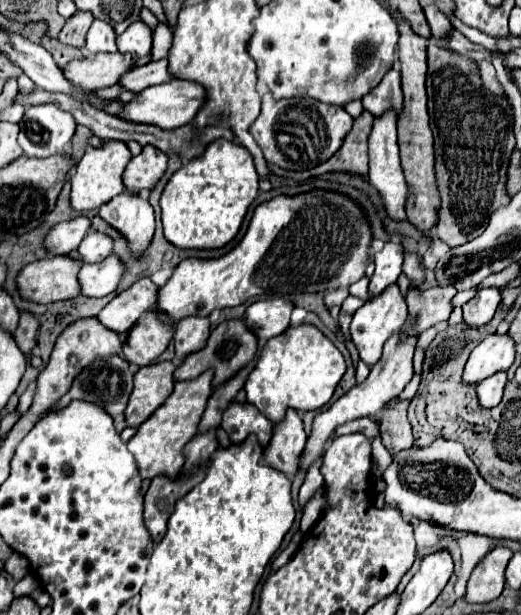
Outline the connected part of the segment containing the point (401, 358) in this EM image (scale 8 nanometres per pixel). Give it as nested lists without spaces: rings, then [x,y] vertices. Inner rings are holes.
[[[409,317],[407,319],[407,325],[401,329],[401,333],[395,333],[395,337],[391,337],[387,341],[387,345],[383,347],[383,355],[381,355],[379,363],[375,367],[371,367],[371,373],[369,373],[369,377],[363,383],[357,383],[351,391],[347,391],[345,395],[341,395],[333,405],[329,405],[327,409],[323,409],[323,411],[319,411],[315,415],[313,429],[311,429],[309,439],[307,439],[307,447],[303,449],[303,453],[299,457],[299,473],[307,473],[309,467],[321,457],[321,453],[325,449],[325,443],[335,435],[335,429],[337,427],[341,427],[343,423],[347,423],[351,419],[377,415],[381,411],[381,407],[387,401],[395,399],[403,391],[403,387],[411,381],[411,377],[415,373],[413,371],[413,349],[415,349],[415,343],[417,343],[417,337],[415,337],[415,333],[411,329],[411,323],[413,323],[413,319]],[[403,333],[409,333],[409,337],[407,337],[405,343],[399,341],[399,337]]]

